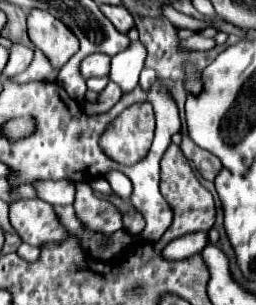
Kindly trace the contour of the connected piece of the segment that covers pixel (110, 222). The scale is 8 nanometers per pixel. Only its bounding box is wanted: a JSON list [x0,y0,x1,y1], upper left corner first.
[76,182,122,234]

